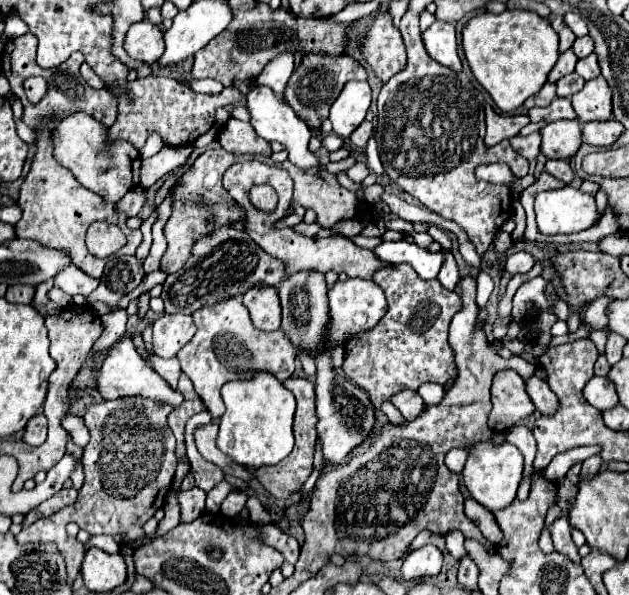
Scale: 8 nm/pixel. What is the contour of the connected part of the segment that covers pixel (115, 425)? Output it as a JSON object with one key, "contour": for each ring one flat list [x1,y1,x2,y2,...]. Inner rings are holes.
{"contour":[[126,397,92,405,84,415,84,423,90,431,90,443,82,455,86,479,78,501,72,507,66,507,46,519,38,519,30,527,22,529,16,535,16,541,22,545,54,543,58,551,62,551,64,527,74,521,90,535,112,535,122,547,136,541,144,543,148,535,142,527,154,517,156,509,164,505,178,461,174,455,176,441,166,423,170,411,170,405,160,405,142,397]]}

